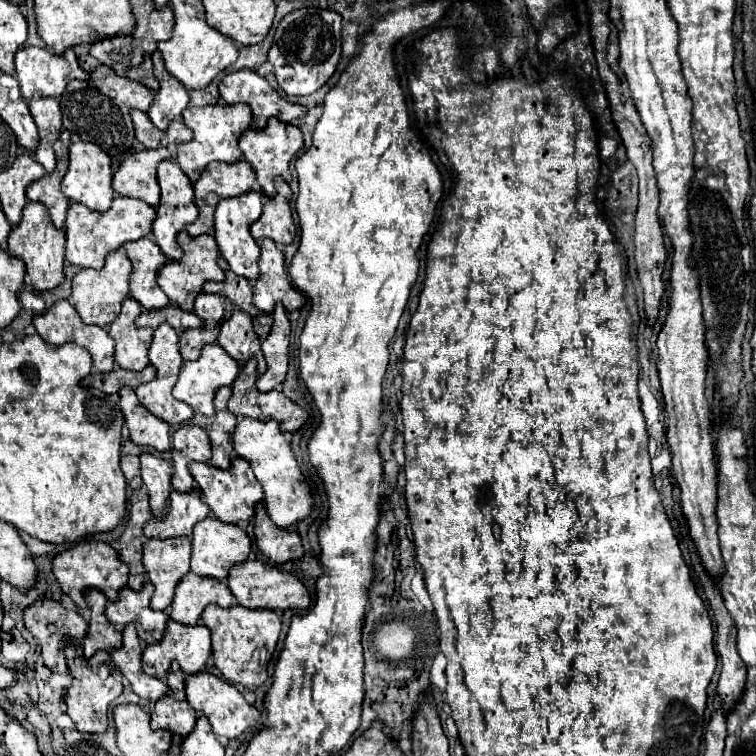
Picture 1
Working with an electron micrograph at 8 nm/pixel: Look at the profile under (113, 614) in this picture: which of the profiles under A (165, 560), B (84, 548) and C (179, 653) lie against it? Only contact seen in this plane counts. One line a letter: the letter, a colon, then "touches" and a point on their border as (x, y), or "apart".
A: touches (151, 598)
B: touches (118, 594)
C: touches (162, 637)

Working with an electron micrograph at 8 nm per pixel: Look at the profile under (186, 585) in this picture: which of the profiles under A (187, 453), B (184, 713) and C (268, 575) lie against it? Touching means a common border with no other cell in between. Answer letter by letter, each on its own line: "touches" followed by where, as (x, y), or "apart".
A: apart
B: apart
C: touches (230, 590)

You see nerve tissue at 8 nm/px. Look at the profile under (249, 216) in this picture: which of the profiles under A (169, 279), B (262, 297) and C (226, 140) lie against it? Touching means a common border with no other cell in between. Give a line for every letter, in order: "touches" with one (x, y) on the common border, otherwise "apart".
A: touches (216, 245)
B: touches (258, 263)
C: apart

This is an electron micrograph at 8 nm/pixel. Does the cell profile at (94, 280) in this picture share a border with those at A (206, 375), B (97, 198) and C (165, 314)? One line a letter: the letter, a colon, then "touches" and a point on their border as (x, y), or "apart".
A: apart
B: apart
C: apart

